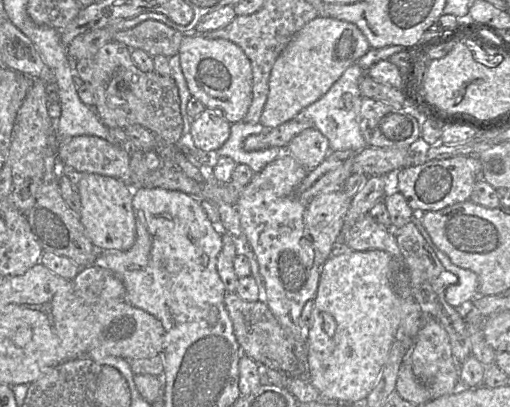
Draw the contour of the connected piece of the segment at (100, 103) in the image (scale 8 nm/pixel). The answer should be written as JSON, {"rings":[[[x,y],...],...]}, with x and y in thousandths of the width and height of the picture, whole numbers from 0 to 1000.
{"rings":[[[227,101],[202,111],[184,138],[143,155],[155,189],[178,221],[186,248],[184,270],[208,312],[245,317],[253,307],[269,305],[302,332],[312,332],[327,351],[345,356],[351,349],[359,332],[359,295],[351,224],[337,187],[318,187],[302,172],[276,174],[259,147],[255,118]]]}

